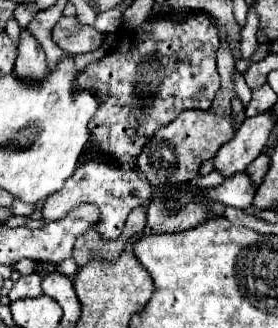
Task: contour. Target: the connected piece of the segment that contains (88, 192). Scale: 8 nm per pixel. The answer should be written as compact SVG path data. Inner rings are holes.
M99 158L99 160L91 160L91 162L77 166L75 174L65 182L65 186L55 196L49 196L45 200L43 210L41 210L41 218L43 218L43 222L61 220L75 206L93 204L99 208L99 222L97 222L99 234L103 236L103 240L115 240L121 236L121 230L125 226L129 212L137 206L147 204L151 200L151 194L153 194L151 184L143 176L143 172L123 170L117 164L113 164L111 160Z

